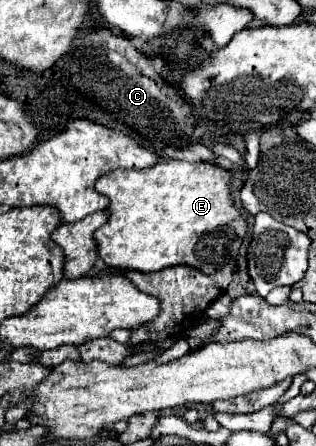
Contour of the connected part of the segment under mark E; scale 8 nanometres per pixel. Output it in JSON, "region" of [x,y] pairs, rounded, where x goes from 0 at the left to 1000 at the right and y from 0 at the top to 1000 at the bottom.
{"region":[[[506,359],[494,372],[475,372],[475,377],[449,377],[449,381],[354,381],[342,390],[329,390],[323,399],[310,399],[304,408],[304,426],[329,439],[348,444],[348,493],[342,502],[329,502],[323,511],[304,516],[304,543],[316,552],[316,578],[329,583],[329,592],[342,601],[386,601],[386,605],[437,605],[437,610],[500,610],[500,605],[519,605],[519,601],[538,601],[538,596],[608,596],[646,614],[684,614],[690,605],[703,605],[722,587],[747,587],[753,583],[753,570],[759,570],[759,556],[772,547],[772,538],[785,534],[791,525],[791,511],[785,511],[785,498],[772,493],[766,475],[747,466],[741,448],[734,448],[734,399],[741,399],[741,386],[734,381],[715,381],[690,368],[671,368],[671,363],[589,363],[589,359]]]}

